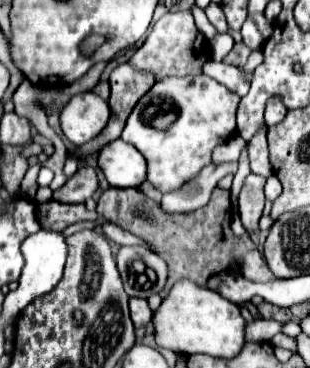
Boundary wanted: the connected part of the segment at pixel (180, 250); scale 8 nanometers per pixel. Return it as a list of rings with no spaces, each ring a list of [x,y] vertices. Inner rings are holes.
[[[215,187],[209,203],[199,211],[189,213],[175,213],[167,215],[159,209],[155,201],[145,197],[139,189],[107,189],[97,201],[97,213],[105,215],[111,223],[133,231],[135,235],[143,237],[149,245],[153,245],[159,255],[169,265],[169,279],[165,291],[169,291],[179,279],[189,279],[197,285],[207,285],[211,275],[227,271],[227,255],[243,259],[243,277],[249,281],[271,281],[275,275],[267,267],[267,261],[257,251],[253,243],[239,243],[239,239],[231,231],[231,201],[229,191]]]

